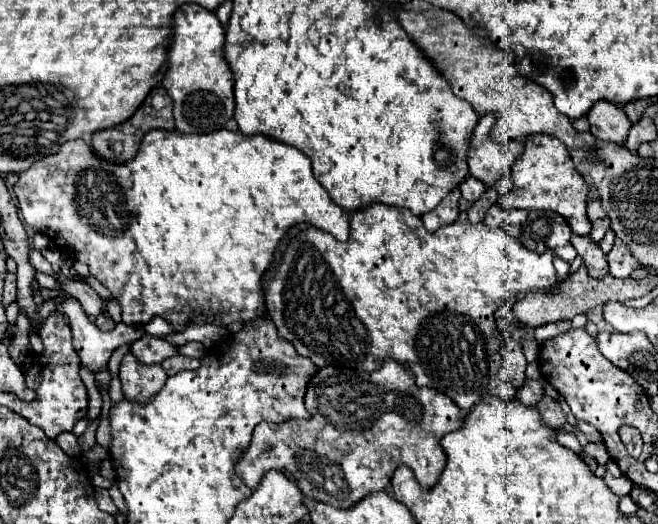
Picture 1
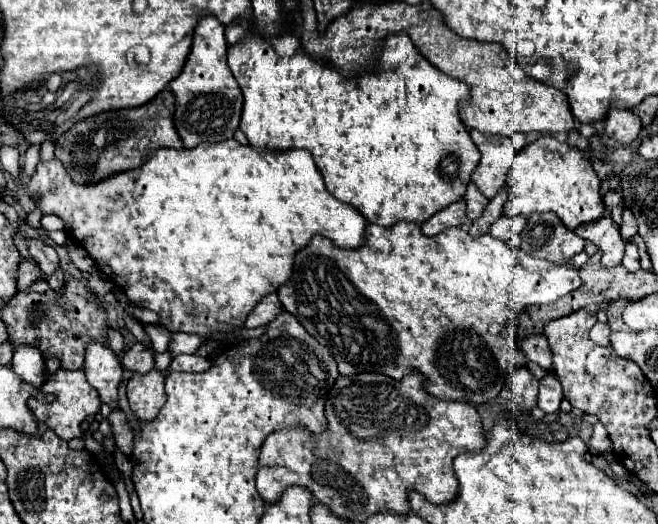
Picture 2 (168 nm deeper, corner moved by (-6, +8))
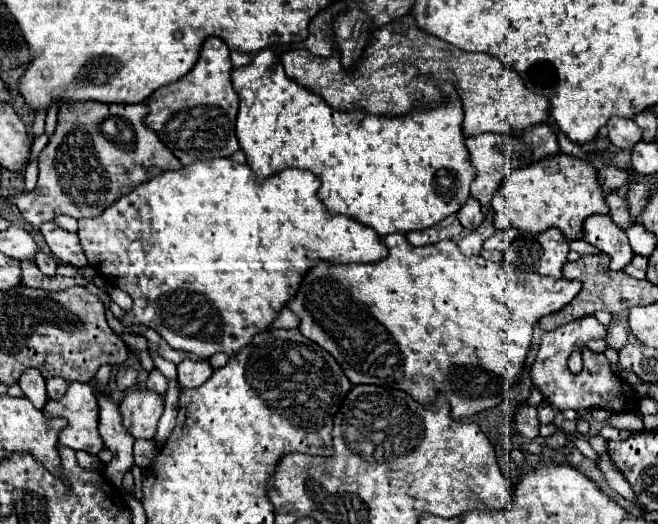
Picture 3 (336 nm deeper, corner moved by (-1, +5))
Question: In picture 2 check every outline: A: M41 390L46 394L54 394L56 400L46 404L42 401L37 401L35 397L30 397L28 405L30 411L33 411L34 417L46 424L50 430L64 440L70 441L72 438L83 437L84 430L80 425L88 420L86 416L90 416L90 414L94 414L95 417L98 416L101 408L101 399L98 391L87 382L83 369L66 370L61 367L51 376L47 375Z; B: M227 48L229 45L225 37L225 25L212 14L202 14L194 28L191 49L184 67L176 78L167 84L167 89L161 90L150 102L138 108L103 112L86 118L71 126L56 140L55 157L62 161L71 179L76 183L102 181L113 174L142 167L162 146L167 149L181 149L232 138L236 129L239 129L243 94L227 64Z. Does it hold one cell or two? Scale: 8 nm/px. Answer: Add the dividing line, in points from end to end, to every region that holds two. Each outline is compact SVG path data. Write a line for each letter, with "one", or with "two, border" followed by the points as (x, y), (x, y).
A: one
B: two, border (167, 89), (174, 97), (173, 124), (183, 146)

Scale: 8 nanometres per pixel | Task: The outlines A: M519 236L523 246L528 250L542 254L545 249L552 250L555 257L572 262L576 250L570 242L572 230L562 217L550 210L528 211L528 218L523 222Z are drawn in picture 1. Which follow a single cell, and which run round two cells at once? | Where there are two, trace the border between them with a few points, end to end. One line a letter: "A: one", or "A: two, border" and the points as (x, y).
A: one

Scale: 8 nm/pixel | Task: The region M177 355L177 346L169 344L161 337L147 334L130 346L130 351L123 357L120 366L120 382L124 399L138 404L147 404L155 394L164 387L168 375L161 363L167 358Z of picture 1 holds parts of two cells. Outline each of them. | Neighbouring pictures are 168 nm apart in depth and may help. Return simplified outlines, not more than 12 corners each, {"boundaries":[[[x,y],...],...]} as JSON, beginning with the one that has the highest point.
{"boundaries":[[[147,334],[130,346],[141,365],[161,364],[177,346]],[[121,360],[124,399],[147,404],[164,387],[161,364]]]}

